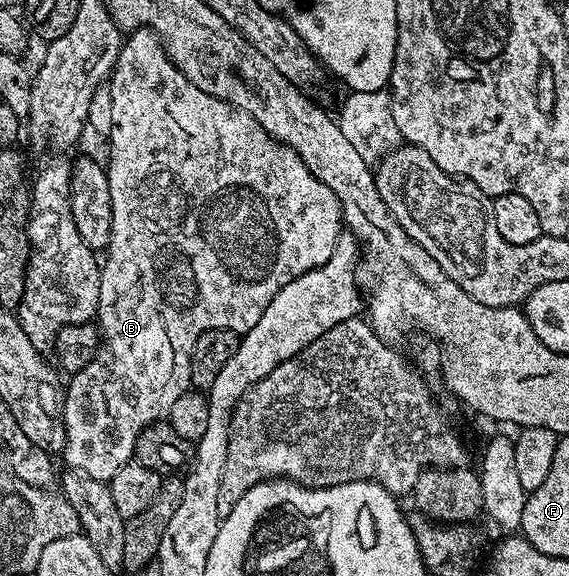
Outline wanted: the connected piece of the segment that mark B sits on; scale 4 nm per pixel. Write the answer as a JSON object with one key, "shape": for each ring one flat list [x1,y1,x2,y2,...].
{"shape":[[139,27,137,31,129,32,125,36,108,83,112,91,112,123,108,136,110,163,107,162,105,168,108,189,112,193,112,237,101,264,100,297,96,316,100,342,94,359,88,361,84,369,69,376,70,383,68,379,62,414,66,426,65,466,71,471,79,471,103,481,110,480,120,470,120,465,135,458,138,438,144,428,165,420,176,397,191,390,190,358,196,337,217,327,226,327,239,333,252,329,282,286,328,261,339,235,344,231,338,195,332,193,332,189,328,189,324,181,320,181,310,172,308,165,304,165,293,147,287,147,273,139,247,111,241,111,231,103,204,93,204,89,196,89,196,85,192,85,192,81,188,81,188,77,184,77,180,68,166,56,161,37,149,27]]}

